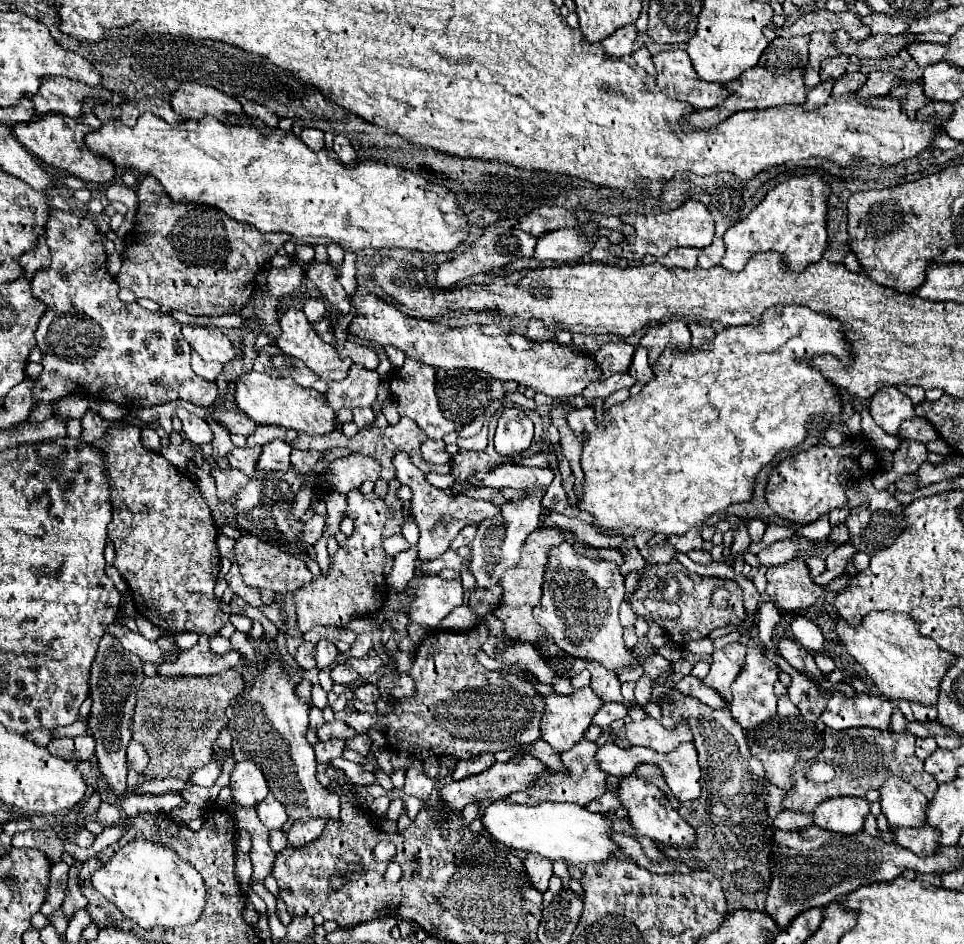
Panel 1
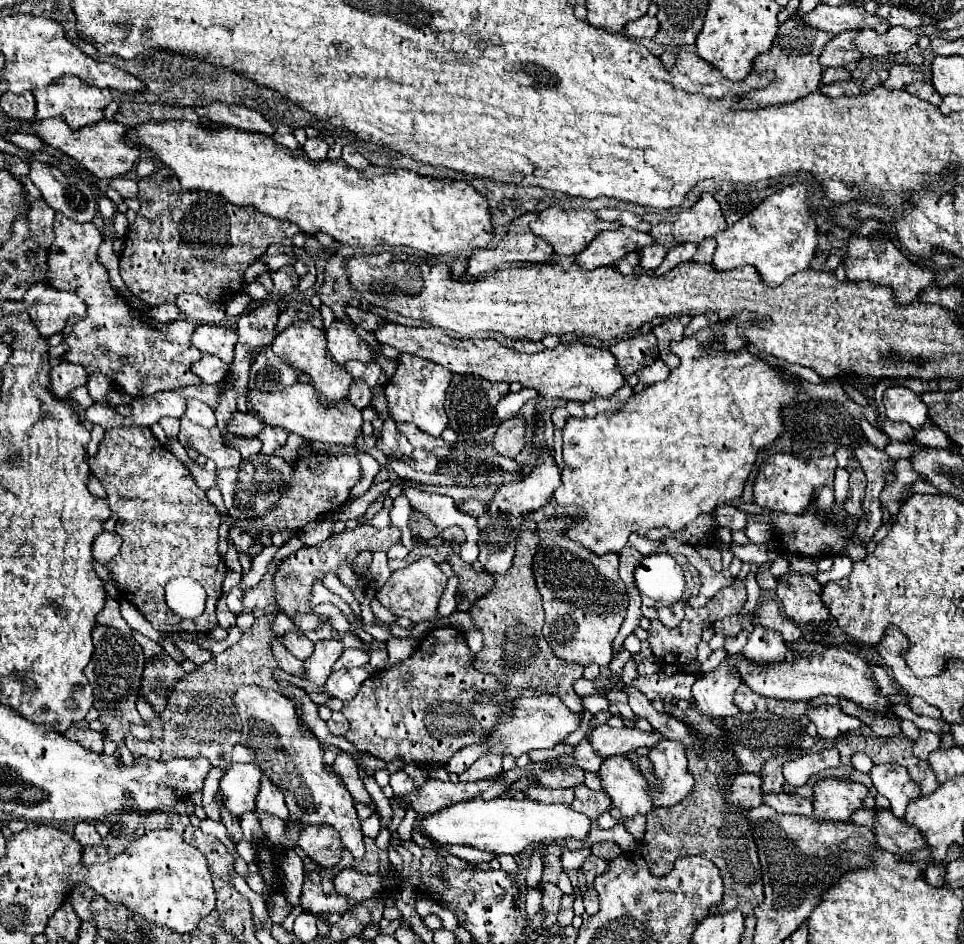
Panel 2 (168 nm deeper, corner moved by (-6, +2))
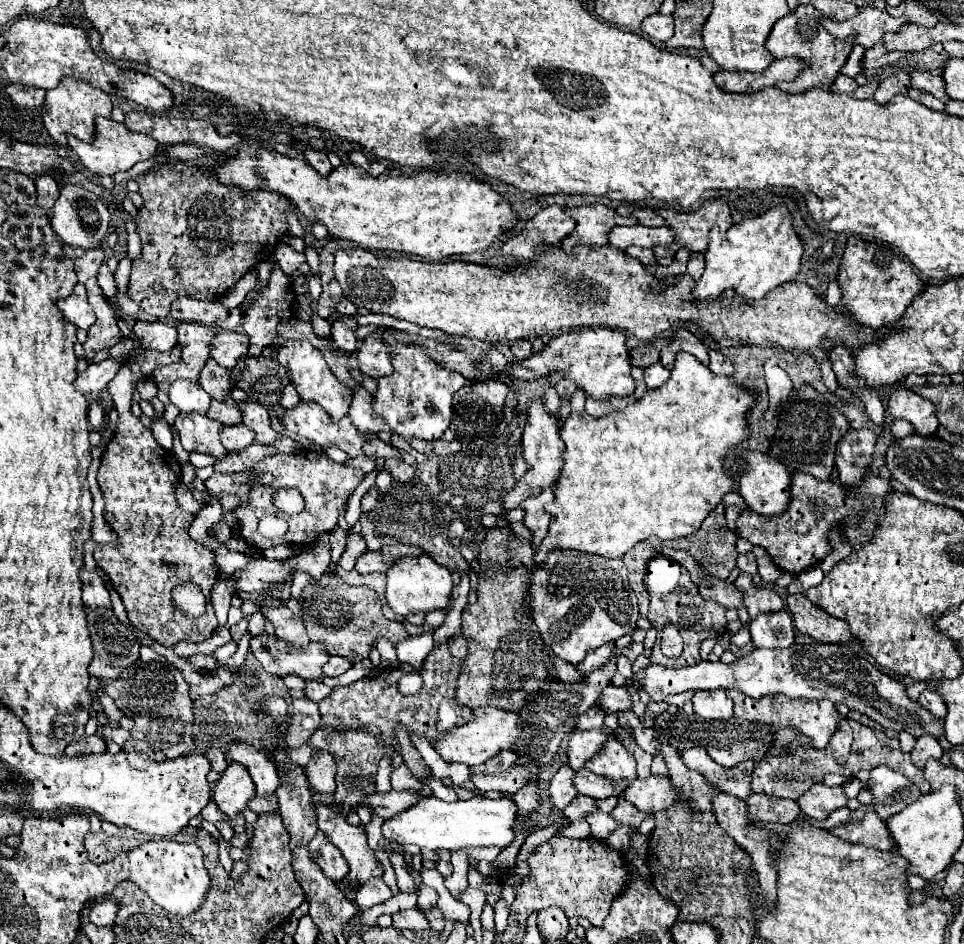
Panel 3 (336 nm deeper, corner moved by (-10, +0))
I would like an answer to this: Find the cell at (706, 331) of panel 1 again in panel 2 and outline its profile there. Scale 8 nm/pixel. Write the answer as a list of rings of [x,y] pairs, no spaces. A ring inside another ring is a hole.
[[[696,315],[696,317],[692,317],[690,325],[684,329],[684,335],[694,335],[696,331],[700,331],[700,329],[704,329],[708,325],[710,325],[710,317],[708,315]]]

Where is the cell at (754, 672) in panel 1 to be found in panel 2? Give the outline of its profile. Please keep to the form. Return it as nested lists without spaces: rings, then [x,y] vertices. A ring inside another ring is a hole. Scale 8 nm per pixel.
[[[756,625],[754,631],[748,637],[748,643],[742,651],[748,661],[768,661],[768,663],[776,663],[776,661],[784,661],[786,659],[786,645],[782,641],[782,637],[776,631],[764,629],[762,625]]]

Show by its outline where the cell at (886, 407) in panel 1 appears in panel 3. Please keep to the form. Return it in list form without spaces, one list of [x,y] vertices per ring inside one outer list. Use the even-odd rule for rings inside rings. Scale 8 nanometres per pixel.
[[[898,387],[892,391],[888,413],[898,419],[908,419],[914,425],[916,433],[922,437],[930,437],[938,429],[934,403],[916,395],[906,387]]]

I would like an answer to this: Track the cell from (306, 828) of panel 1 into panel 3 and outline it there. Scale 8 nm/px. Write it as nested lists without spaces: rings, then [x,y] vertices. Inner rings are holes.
[[[318,831],[310,841],[310,855],[312,855],[312,861],[320,865],[320,869],[328,879],[342,881],[348,875],[348,863],[344,855],[340,855],[340,851],[332,847],[332,843],[326,839],[322,831]]]

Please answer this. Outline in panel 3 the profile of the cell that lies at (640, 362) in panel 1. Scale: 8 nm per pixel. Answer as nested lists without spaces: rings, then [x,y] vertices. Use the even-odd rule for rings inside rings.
[[[654,363],[644,369],[644,381],[646,381],[648,389],[656,389],[656,387],[664,385],[668,377],[670,377],[670,371],[662,363]]]

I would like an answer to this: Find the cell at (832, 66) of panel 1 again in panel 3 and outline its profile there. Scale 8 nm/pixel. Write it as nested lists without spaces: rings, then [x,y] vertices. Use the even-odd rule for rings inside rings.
[[[838,75],[836,81],[834,81],[834,85],[832,85],[832,91],[836,91],[836,93],[852,93],[856,87],[858,85],[856,85],[856,81],[852,77]]]

